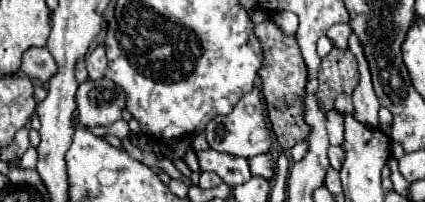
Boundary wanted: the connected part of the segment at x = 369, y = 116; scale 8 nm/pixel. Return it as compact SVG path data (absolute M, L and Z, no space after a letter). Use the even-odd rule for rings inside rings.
M355 35L349 37L349 51L357 57L359 61L359 73L361 73L361 83L357 85L357 89L353 91L353 117L363 123L365 127L377 127L379 119L377 119L377 109L379 109L379 101L375 97L373 85L371 85L371 77L369 77L369 67L365 65L365 57L361 53L361 45L357 41Z

